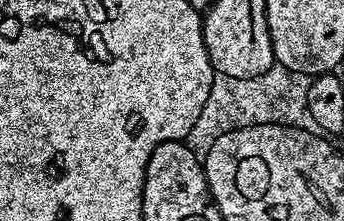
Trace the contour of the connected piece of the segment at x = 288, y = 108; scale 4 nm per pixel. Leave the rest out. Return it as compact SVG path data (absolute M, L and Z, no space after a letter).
M277 65L268 69L260 77L228 77L215 74L212 89L208 93L208 101L204 101L204 109L200 117L196 117L196 125L186 134L185 145L192 153L201 156L204 148L213 143L218 136L234 131L238 127L252 125L284 125L299 127L313 135L319 134L316 121L308 109L308 85L311 76L296 73L287 67Z

